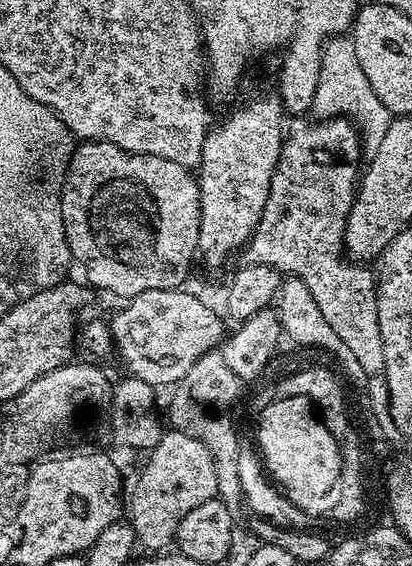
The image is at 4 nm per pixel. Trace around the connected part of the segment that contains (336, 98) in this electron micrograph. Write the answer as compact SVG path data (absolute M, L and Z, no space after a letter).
M335 36L322 47L320 60L320 76L316 84L313 113L319 119L343 117L350 119L360 131L362 149L367 155L376 152L384 140L384 132L388 132L392 115L388 108L372 92L372 84L368 84L368 76L364 76L364 68L360 68L360 60L356 60L354 39L350 36Z

